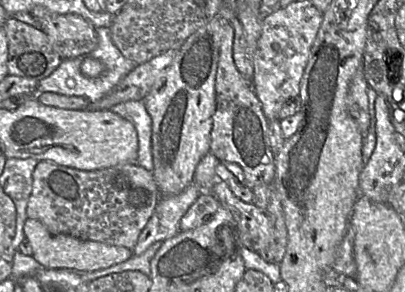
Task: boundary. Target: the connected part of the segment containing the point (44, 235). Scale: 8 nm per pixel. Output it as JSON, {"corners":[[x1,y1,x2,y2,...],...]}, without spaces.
{"corners":[[27,218,25,221,23,232,26,241,32,248,32,256,43,268,47,269,96,271,124,262,132,256,132,249,56,233,32,218]]}

